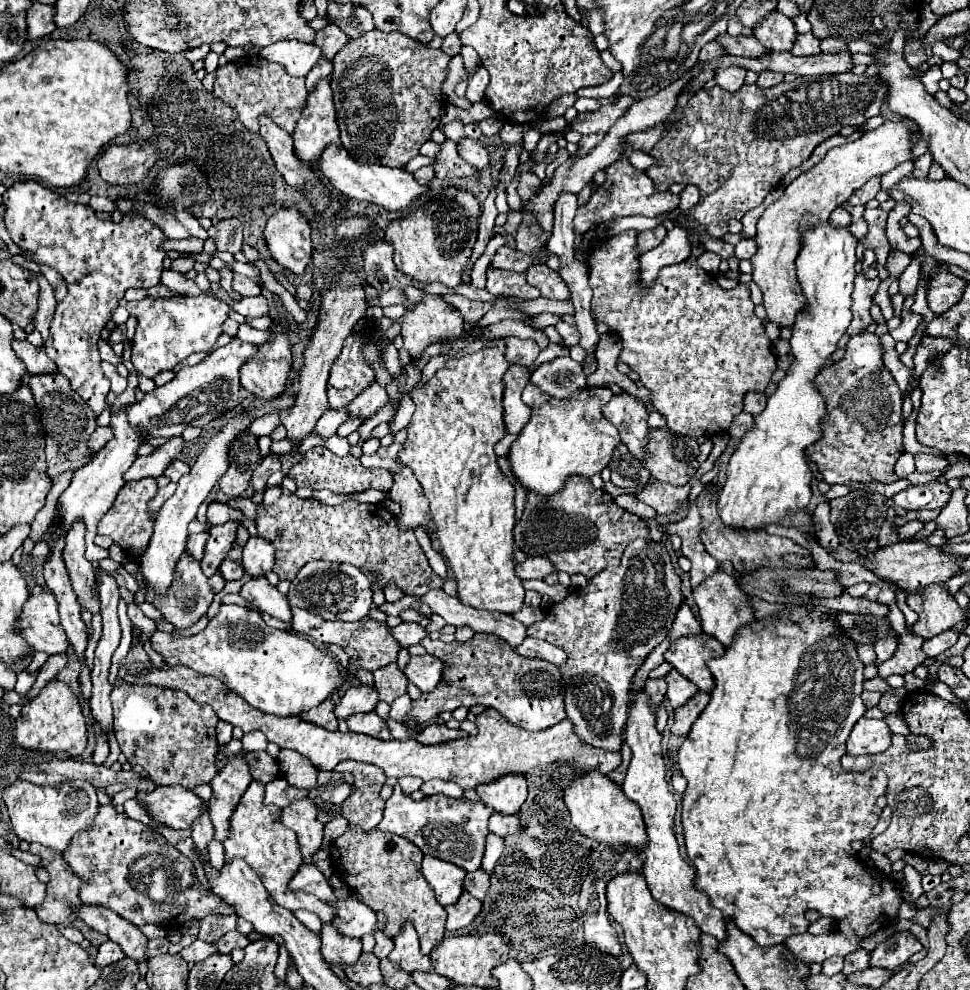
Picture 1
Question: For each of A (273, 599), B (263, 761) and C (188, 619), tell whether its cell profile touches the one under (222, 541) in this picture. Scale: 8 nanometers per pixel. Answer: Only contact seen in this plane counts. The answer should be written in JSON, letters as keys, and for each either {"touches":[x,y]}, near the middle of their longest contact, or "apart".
{"A":"apart","B":"apart","C":{"touches":[202,570]}}

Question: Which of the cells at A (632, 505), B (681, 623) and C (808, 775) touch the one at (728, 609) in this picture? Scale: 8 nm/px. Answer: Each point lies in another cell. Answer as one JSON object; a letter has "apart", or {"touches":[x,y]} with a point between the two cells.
{"A":"apart","B":{"touches":[700,625]},"C":{"touches":[738,632]}}

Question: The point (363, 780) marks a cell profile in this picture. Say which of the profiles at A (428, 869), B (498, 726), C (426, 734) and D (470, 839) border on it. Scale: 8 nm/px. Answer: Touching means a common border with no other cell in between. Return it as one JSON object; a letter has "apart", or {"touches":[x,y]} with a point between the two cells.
{"A":"apart","B":{"touches":[362,762]},"C":"apart","D":{"touches":[382,814]}}

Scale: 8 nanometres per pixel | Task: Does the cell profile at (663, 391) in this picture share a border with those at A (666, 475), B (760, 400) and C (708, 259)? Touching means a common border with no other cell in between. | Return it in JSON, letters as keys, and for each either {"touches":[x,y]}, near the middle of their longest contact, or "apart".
{"A":{"touches":[681,433]},"B":{"touches":[744,396]},"C":{"touches":[703,269]}}

